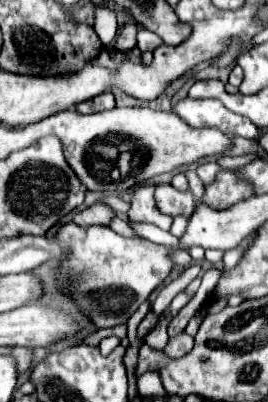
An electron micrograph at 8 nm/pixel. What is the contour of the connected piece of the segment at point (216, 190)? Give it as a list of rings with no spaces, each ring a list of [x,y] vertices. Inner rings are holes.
[[[219,172],[219,180],[213,186],[205,186],[205,204],[215,210],[225,210],[251,196],[251,188],[243,180],[235,180],[231,172]]]

